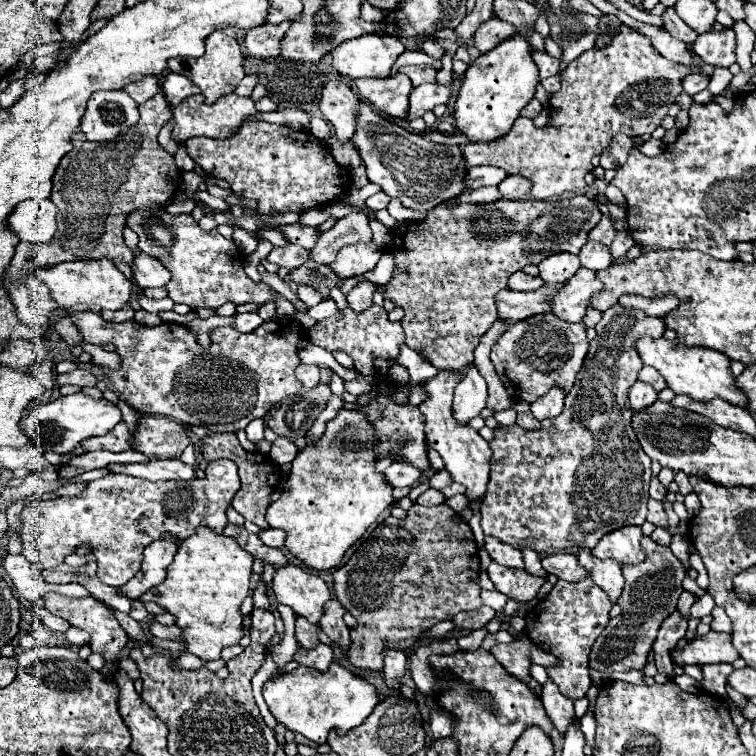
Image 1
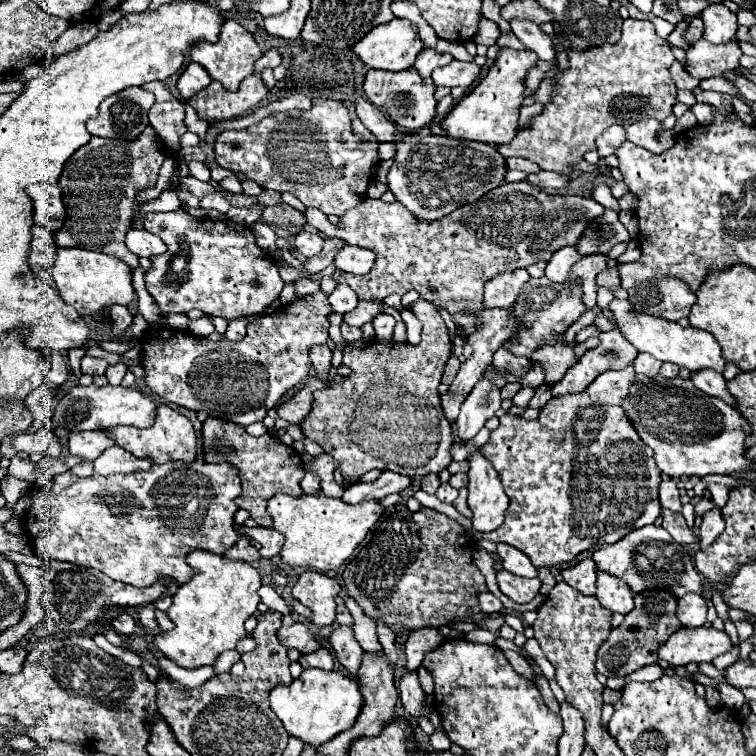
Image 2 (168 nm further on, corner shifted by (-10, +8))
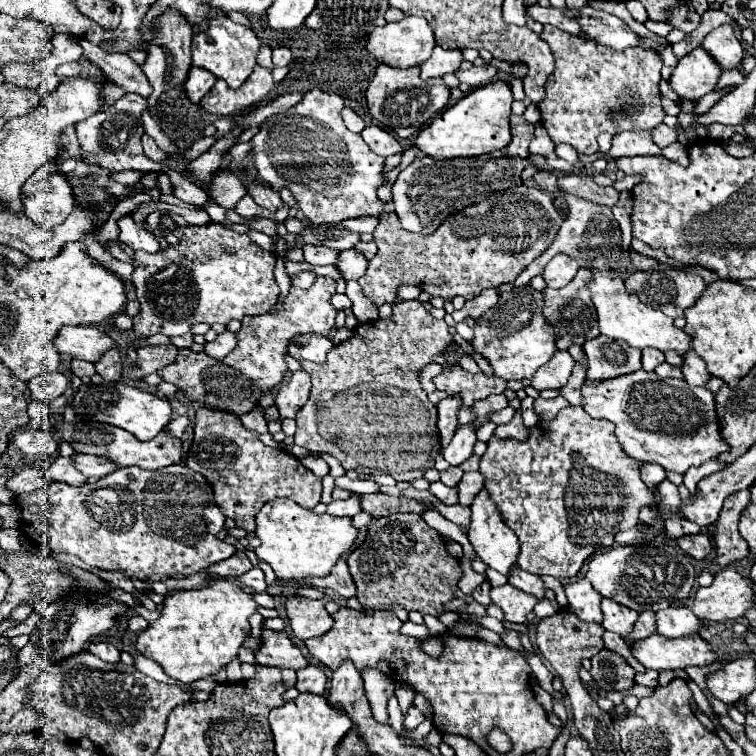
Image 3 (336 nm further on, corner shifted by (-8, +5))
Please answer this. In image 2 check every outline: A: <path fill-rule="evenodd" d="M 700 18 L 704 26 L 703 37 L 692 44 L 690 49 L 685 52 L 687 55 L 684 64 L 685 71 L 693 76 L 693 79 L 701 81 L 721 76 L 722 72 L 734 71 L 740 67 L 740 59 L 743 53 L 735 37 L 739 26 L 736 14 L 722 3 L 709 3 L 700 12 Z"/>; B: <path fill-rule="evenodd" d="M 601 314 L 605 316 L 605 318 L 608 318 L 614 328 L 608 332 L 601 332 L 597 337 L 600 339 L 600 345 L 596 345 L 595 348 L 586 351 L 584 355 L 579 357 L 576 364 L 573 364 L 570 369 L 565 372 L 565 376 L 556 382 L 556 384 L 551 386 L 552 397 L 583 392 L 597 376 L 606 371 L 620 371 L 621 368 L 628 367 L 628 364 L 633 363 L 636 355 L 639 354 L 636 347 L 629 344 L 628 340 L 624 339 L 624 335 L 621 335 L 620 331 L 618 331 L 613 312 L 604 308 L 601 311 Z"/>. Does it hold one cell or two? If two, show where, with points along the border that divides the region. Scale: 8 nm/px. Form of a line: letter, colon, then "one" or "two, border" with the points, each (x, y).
A: two, border (703, 36), (714, 43), (727, 42), (735, 37)
B: one

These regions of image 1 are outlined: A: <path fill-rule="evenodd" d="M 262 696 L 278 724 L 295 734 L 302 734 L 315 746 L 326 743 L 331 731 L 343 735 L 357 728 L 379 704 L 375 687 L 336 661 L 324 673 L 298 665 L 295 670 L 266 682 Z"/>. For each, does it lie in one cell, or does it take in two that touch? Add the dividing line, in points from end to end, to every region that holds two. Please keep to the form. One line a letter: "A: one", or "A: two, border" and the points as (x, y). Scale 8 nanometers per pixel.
A: one

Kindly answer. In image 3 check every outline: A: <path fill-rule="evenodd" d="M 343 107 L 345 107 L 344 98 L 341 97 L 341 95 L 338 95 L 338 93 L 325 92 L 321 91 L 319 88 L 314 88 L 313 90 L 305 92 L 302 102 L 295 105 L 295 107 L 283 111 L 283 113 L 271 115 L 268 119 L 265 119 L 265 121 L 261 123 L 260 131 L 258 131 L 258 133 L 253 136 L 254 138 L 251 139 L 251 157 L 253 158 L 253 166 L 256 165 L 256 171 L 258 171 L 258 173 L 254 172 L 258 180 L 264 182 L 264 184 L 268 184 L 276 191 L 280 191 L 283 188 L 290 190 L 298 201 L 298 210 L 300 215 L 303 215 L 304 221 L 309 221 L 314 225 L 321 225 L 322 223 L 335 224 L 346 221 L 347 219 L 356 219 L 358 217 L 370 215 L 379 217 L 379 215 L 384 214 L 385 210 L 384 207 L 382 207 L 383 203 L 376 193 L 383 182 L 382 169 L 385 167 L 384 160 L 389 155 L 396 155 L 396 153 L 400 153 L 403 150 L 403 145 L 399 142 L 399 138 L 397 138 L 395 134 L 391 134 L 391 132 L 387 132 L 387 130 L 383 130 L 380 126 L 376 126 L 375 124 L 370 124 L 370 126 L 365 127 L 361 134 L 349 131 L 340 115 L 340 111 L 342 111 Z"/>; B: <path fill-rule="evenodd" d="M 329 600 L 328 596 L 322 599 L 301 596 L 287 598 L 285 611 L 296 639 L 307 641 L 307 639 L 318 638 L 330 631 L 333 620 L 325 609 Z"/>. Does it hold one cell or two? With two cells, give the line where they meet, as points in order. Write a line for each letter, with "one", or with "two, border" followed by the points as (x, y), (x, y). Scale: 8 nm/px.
A: two, border (361, 134), (363, 141), (384, 158)
B: one

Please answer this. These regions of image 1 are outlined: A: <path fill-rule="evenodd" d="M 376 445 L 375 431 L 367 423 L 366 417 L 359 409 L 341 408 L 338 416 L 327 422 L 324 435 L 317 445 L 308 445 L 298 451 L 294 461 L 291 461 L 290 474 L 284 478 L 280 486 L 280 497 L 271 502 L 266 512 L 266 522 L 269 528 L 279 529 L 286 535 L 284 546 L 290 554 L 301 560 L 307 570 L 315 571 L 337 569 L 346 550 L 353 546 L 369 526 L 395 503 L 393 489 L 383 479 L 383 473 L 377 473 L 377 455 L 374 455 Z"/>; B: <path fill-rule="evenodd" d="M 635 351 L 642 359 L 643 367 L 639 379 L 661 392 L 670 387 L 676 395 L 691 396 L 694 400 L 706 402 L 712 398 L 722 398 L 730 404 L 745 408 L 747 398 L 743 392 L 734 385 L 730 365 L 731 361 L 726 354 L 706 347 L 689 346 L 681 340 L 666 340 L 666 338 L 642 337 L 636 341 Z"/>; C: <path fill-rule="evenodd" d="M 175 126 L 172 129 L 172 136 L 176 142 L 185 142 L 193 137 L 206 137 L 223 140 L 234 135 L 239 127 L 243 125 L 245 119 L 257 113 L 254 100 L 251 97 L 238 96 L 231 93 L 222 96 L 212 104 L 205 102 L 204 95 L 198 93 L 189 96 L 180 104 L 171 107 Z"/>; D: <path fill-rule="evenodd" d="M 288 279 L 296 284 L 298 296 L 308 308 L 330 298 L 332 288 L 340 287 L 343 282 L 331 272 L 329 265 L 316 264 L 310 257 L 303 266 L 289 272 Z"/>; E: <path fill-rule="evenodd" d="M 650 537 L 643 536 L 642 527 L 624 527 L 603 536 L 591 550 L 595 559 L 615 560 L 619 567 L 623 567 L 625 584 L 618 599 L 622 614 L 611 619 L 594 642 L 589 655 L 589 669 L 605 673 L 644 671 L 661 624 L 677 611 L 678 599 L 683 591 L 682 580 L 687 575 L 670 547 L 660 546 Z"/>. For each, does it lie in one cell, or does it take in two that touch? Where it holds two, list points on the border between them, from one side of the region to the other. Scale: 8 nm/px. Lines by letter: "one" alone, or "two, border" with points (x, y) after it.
A: one
B: two, border (643, 365), (646, 364), (653, 367), (667, 385)
C: one
D: two, border (297, 287), (303, 284), (311, 285), (325, 298)
E: two, border (643, 536), (640, 545), (646, 553), (646, 558), (637, 564), (623, 567)

